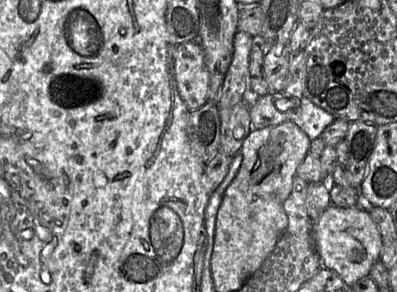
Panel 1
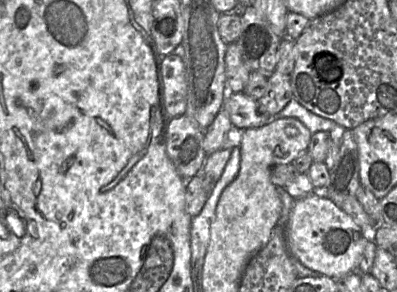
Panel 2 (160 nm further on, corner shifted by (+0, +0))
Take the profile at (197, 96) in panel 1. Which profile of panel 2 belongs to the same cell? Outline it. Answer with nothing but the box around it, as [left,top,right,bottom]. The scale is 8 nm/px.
[160,53,188,120]

